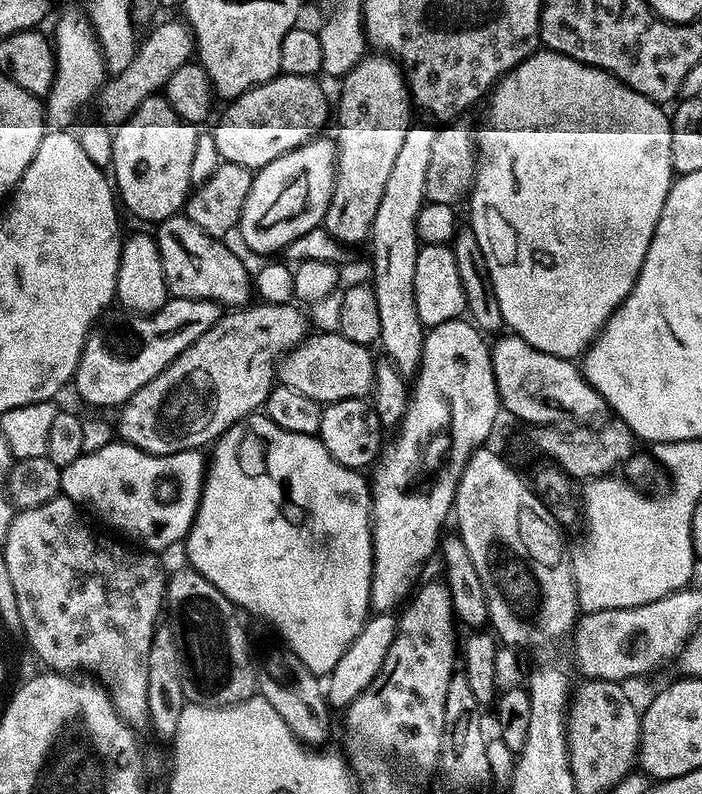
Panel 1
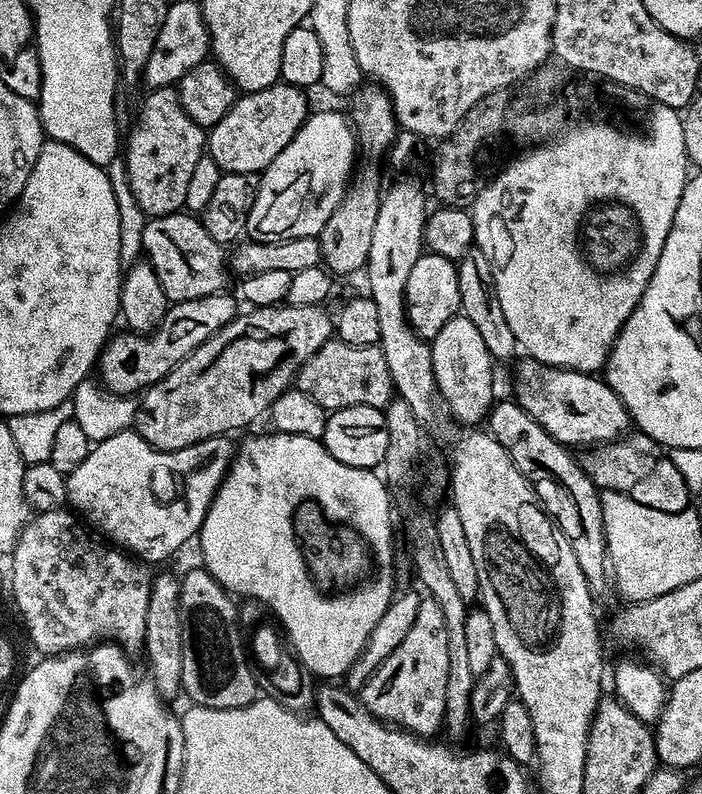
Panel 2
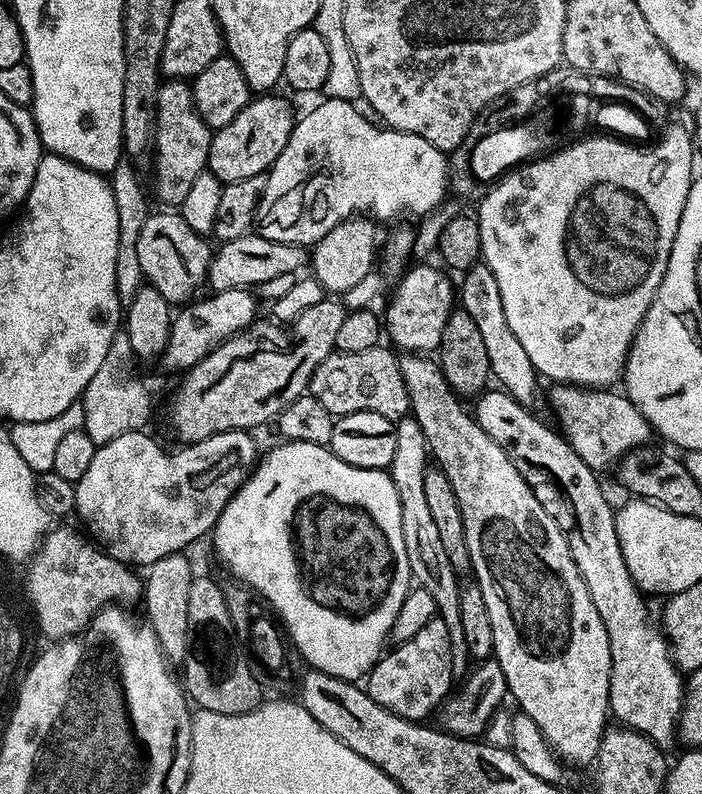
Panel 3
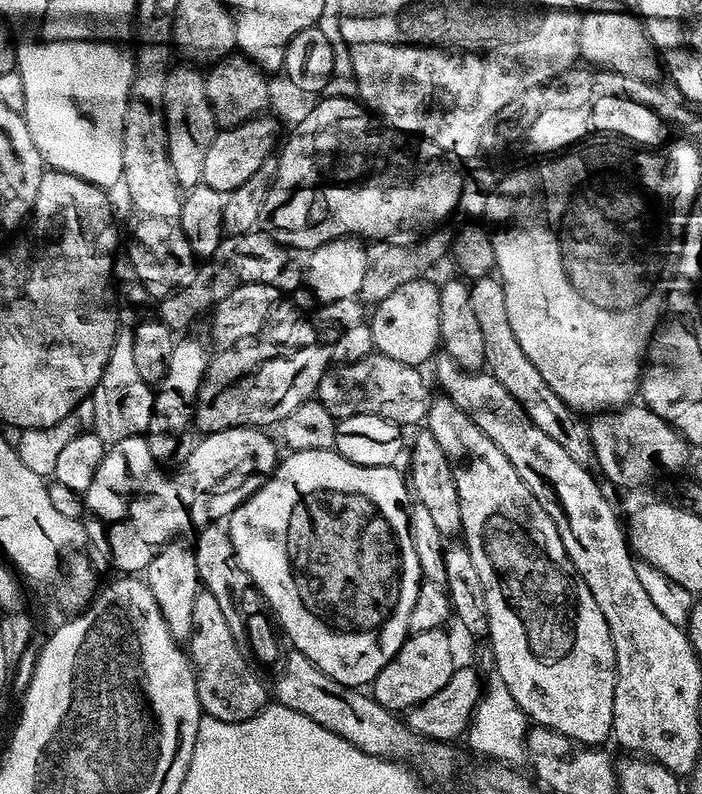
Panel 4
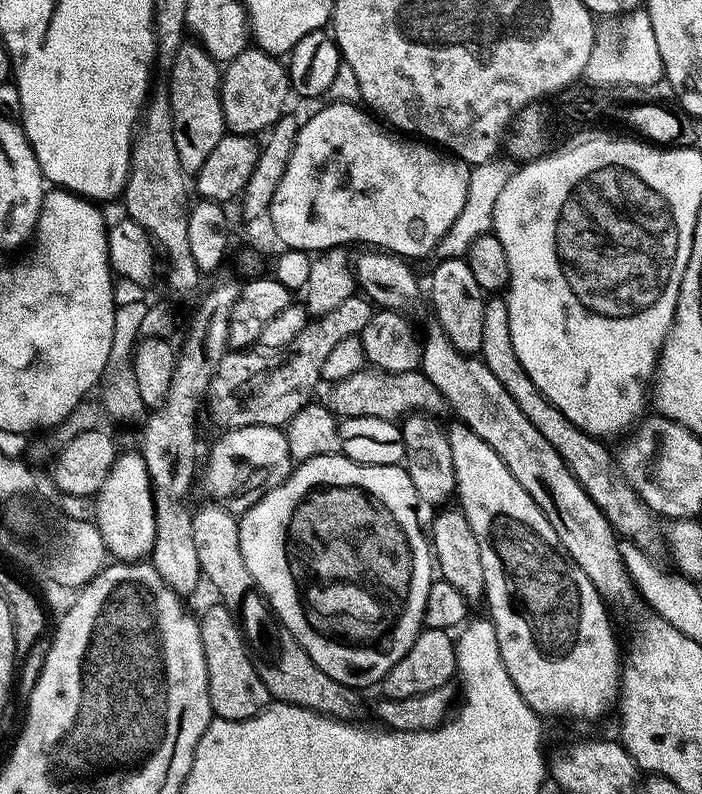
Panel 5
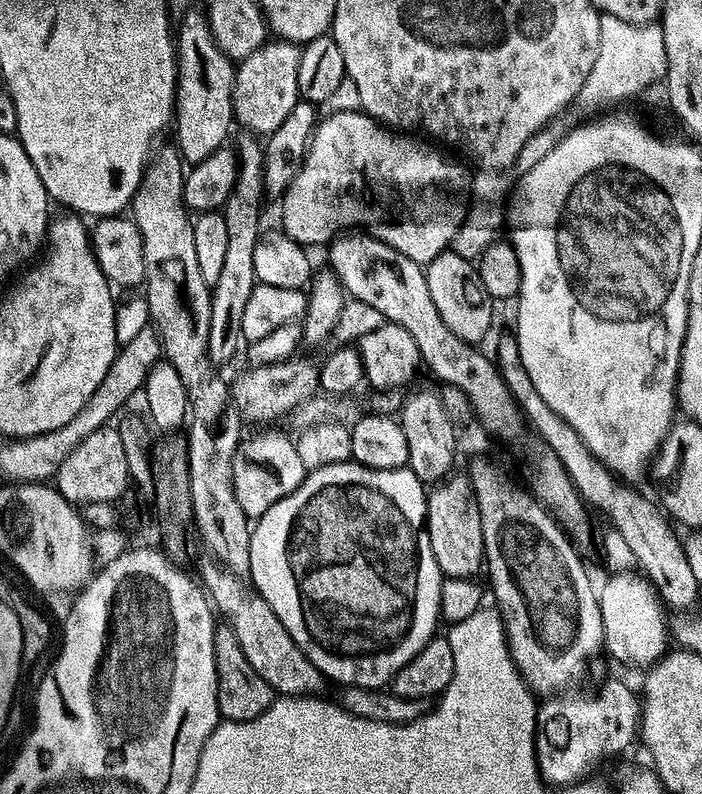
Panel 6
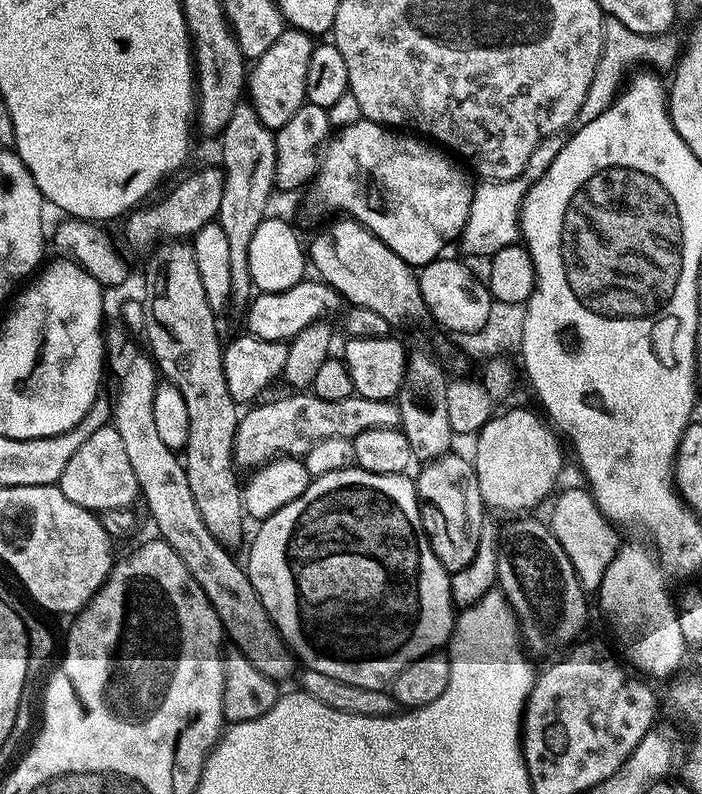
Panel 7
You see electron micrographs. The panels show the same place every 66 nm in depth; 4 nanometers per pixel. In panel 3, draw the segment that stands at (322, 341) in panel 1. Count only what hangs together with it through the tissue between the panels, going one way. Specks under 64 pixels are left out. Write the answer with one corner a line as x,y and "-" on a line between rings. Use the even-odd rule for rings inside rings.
379,344
354,352
332,351
311,375
309,395
322,403
334,418
370,411
395,422
409,415
411,404
402,381
399,357
391,347
388,349
385,346

